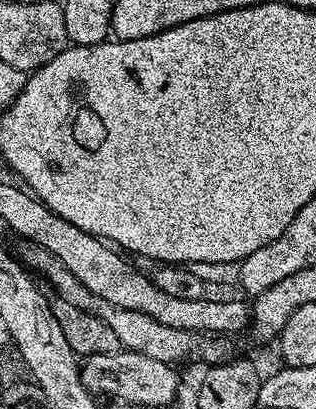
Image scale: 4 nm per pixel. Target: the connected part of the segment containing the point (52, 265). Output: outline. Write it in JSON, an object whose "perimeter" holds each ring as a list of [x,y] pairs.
{"perimeter":[[[20,240],[18,242],[17,257],[28,270],[34,271],[44,282],[55,288],[54,296],[65,303],[73,303],[73,307],[81,307],[81,311],[89,311],[105,323],[113,335],[117,335],[120,346],[128,353],[140,353],[149,355],[149,359],[161,359],[161,363],[175,365],[179,361],[187,361],[190,357],[199,357],[206,363],[222,363],[228,360],[229,353],[222,345],[222,340],[212,339],[202,333],[194,333],[192,329],[178,329],[177,327],[165,327],[165,323],[157,323],[157,319],[149,319],[149,315],[141,315],[141,311],[129,311],[125,307],[117,307],[89,291],[85,283],[78,281],[64,265],[61,264],[49,251],[33,241]]]}

